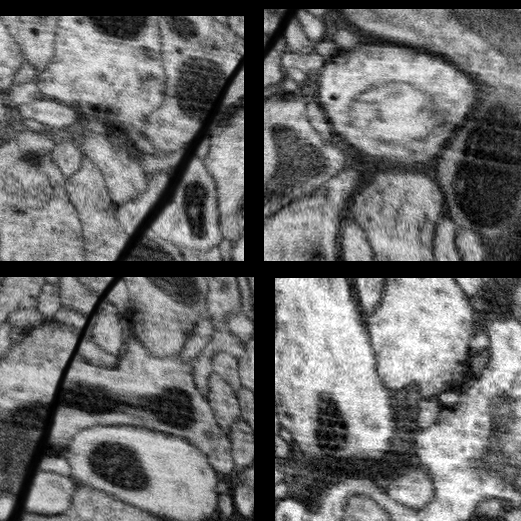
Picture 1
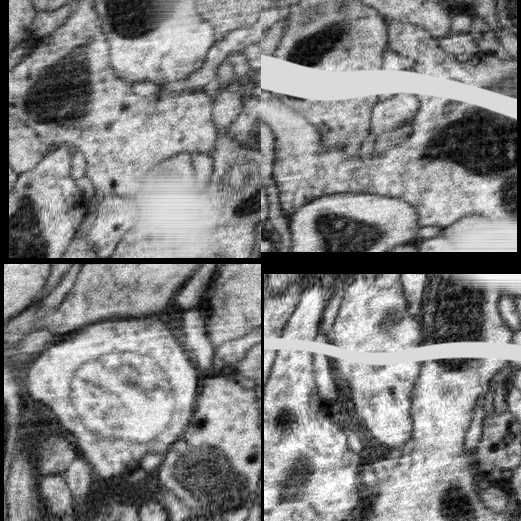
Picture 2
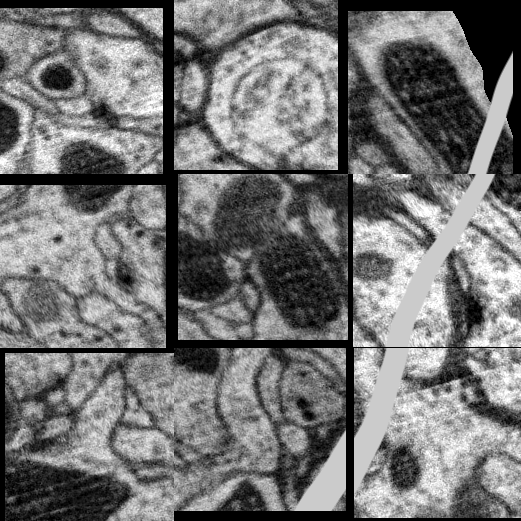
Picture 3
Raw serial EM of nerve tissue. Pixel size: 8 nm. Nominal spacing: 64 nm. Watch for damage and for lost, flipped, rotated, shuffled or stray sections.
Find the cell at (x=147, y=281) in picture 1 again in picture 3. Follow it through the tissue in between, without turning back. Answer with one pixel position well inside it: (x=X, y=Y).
(x=176, y=375)

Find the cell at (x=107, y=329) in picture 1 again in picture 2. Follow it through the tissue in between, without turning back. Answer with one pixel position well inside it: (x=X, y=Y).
(x=393, y=113)

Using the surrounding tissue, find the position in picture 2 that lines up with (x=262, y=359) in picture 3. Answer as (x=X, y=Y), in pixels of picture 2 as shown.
(x=518, y=387)

